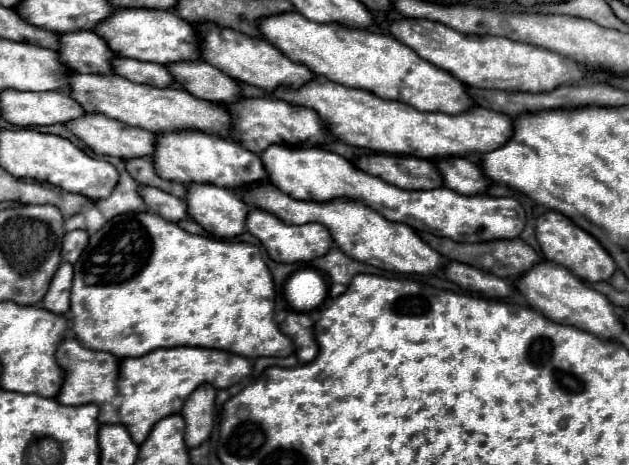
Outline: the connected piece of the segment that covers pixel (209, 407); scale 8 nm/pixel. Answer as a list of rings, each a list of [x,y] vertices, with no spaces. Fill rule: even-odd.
[[[201,385],[185,401],[181,415],[187,423],[187,429],[185,429],[187,447],[197,447],[209,439],[215,425],[213,421],[215,395],[217,391],[211,385]]]

